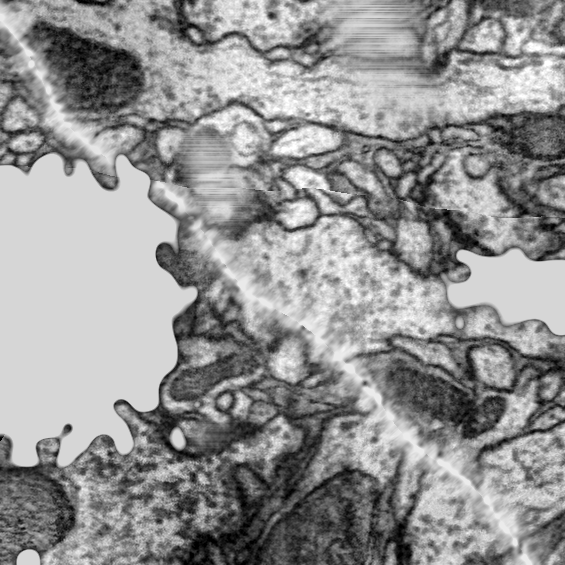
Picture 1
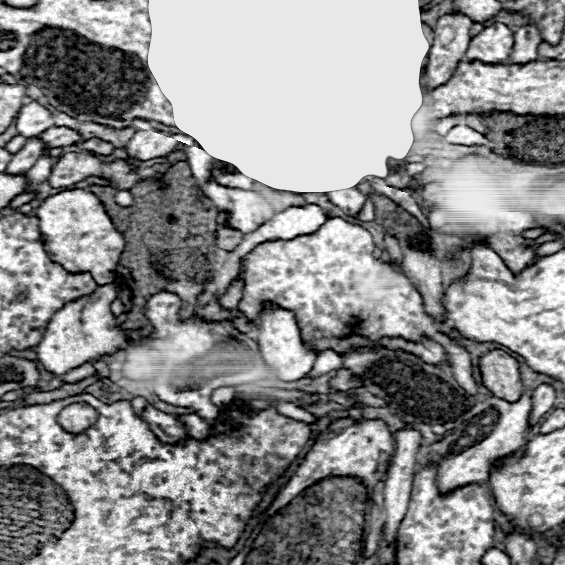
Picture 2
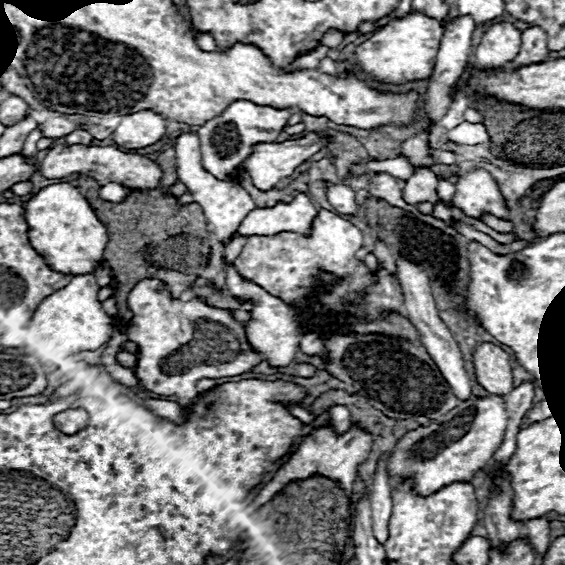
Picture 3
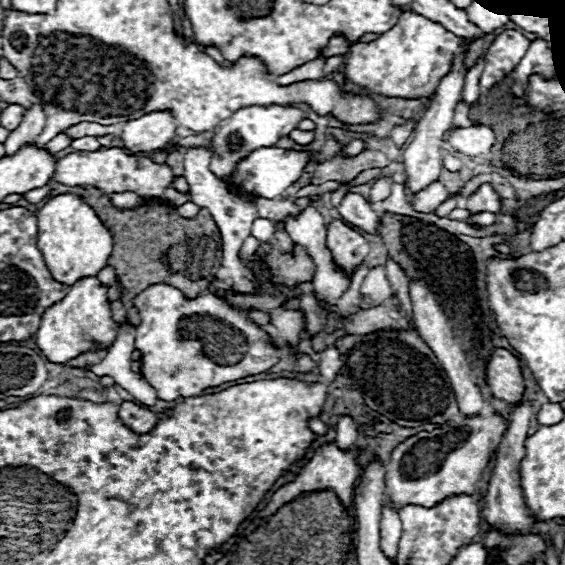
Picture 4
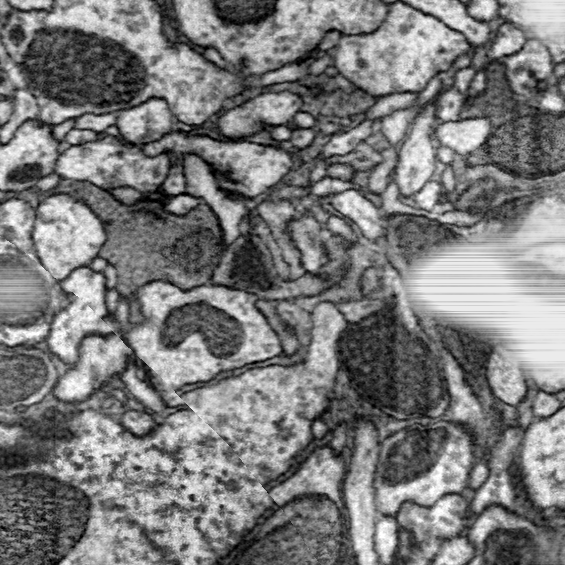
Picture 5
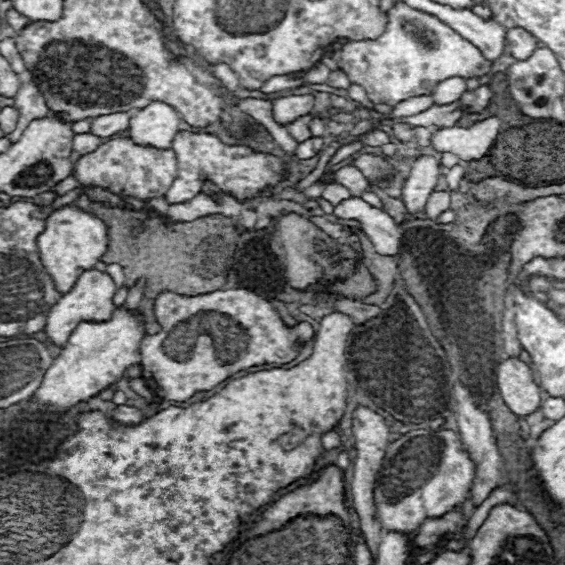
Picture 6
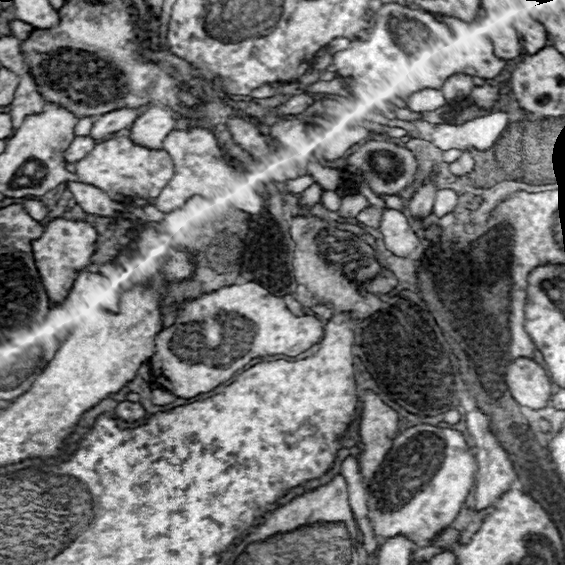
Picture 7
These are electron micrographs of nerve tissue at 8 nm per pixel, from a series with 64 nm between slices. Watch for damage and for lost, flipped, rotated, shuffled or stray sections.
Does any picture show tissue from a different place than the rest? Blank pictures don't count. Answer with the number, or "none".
none

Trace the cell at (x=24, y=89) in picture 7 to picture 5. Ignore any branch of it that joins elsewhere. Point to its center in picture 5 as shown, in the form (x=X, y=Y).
(x=25, y=107)

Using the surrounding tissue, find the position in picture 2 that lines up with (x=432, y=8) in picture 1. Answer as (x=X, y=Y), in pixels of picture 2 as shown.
(x=438, y=12)

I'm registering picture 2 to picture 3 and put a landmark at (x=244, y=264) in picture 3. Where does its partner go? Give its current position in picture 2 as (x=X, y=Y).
(x=261, y=272)

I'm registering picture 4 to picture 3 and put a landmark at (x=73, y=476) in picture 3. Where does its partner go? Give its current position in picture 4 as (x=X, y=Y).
(x=67, y=470)

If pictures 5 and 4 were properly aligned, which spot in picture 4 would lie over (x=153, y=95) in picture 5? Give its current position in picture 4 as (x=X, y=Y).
(x=160, y=101)

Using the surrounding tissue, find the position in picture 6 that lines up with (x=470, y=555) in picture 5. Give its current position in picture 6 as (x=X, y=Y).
(x=477, y=561)

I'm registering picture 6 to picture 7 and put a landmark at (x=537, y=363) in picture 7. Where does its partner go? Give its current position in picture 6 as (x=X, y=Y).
(x=530, y=367)

